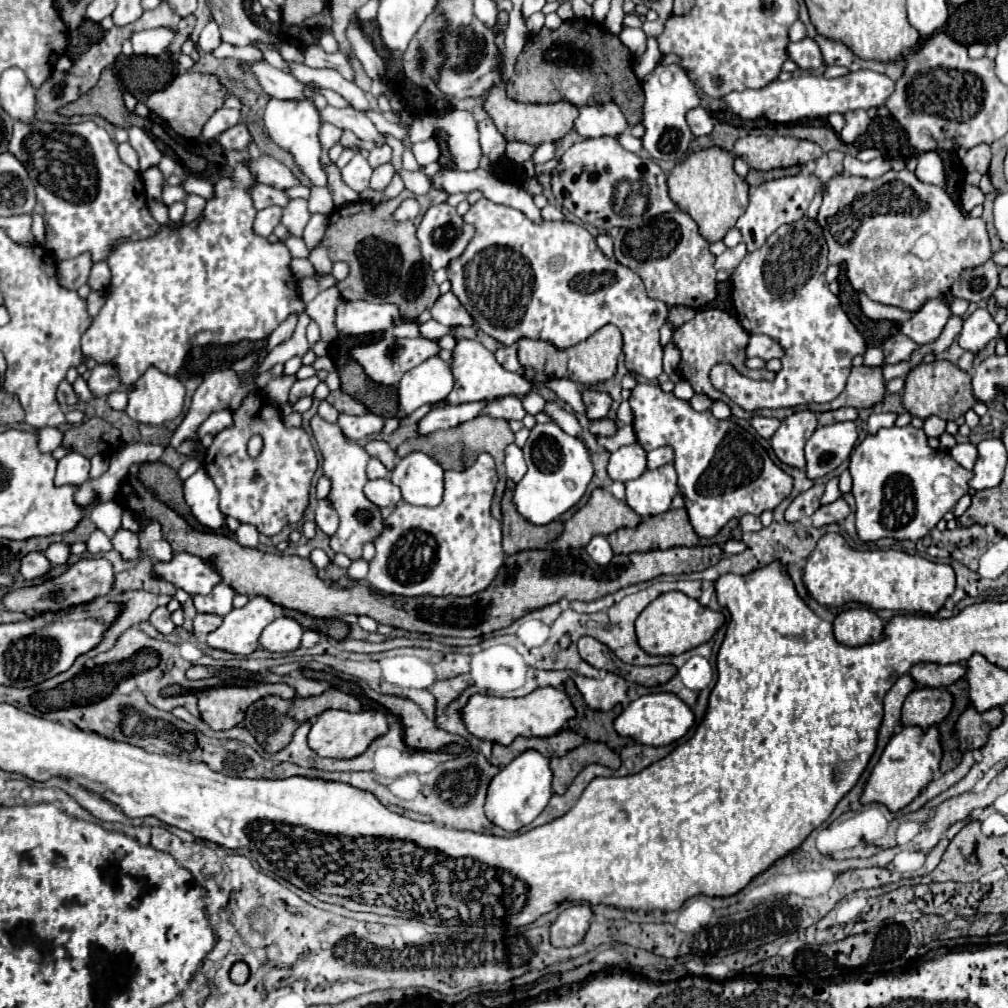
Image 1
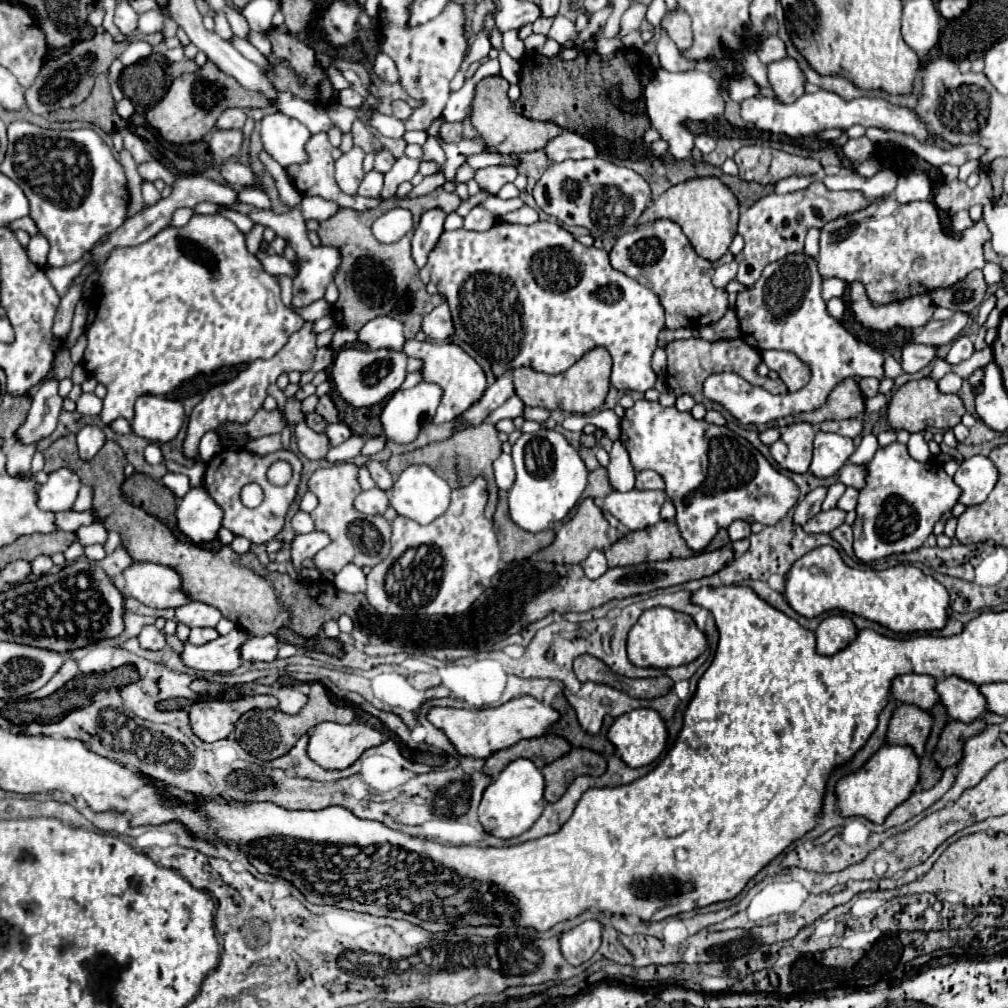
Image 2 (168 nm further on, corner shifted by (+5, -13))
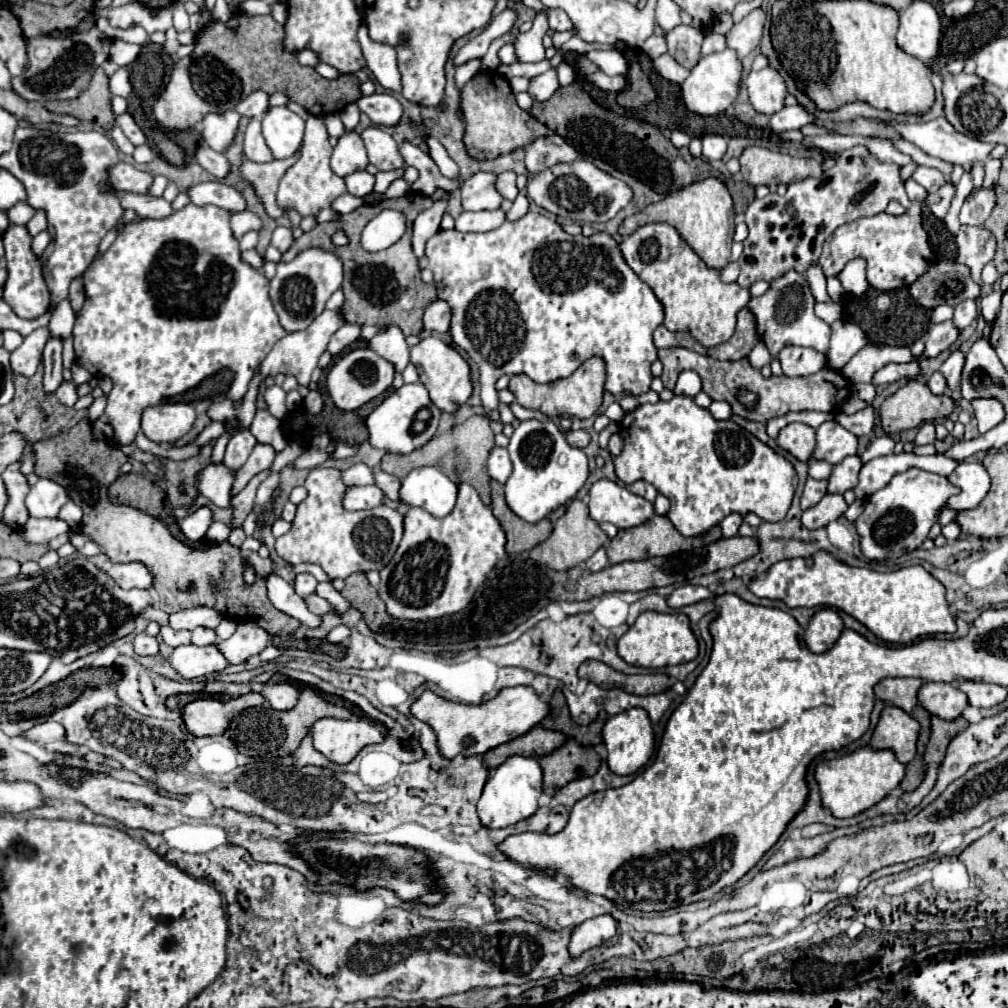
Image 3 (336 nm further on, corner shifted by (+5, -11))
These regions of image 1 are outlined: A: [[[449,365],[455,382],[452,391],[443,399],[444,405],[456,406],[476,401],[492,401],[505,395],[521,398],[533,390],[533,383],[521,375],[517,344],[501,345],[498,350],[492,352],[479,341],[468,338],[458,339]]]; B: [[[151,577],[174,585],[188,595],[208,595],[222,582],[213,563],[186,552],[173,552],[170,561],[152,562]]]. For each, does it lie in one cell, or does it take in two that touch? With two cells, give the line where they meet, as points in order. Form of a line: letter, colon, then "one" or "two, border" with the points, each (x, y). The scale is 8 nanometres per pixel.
A: two, border (495, 352), (495, 358), (507, 370), (520, 372)
B: one

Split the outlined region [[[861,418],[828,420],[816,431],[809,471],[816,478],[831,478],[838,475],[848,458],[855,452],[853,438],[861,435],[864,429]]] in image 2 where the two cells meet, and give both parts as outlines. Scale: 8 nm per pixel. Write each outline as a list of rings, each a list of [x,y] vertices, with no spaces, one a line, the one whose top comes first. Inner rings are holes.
[[[855,417],[839,421],[828,420],[818,426],[818,430],[822,432],[837,433],[840,436],[847,436],[853,439],[861,435],[861,431],[864,429],[863,425],[861,418]]]
[[[817,429],[809,471],[820,479],[838,475],[841,468],[849,462],[848,458],[853,455],[855,449],[852,438]]]

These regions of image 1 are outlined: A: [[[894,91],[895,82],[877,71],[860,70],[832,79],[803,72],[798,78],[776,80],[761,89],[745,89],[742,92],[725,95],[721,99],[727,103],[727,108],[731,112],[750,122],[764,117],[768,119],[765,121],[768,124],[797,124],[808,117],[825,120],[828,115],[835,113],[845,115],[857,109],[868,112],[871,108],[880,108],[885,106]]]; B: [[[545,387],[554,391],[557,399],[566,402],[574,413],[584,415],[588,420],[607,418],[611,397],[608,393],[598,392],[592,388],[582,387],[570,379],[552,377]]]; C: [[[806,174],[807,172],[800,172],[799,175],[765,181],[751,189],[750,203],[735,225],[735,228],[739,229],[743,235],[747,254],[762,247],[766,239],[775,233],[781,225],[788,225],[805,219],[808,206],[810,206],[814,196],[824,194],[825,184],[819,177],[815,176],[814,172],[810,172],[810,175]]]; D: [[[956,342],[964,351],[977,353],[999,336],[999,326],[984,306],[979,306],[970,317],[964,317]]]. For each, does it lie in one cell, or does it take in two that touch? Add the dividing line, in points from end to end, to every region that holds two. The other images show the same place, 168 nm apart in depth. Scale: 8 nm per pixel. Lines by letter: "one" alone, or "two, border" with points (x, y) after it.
A: one
B: two, border (582, 387), (580, 395), (585, 405), (585, 415)
C: one
D: one

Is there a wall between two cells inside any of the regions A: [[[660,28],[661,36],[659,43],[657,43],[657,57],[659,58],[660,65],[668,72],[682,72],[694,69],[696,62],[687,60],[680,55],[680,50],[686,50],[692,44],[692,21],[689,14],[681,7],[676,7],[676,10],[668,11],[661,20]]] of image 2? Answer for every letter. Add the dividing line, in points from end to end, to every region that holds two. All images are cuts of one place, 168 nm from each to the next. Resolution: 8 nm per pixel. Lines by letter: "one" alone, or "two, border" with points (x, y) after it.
A: two, border (662, 31), (671, 40), (680, 49)

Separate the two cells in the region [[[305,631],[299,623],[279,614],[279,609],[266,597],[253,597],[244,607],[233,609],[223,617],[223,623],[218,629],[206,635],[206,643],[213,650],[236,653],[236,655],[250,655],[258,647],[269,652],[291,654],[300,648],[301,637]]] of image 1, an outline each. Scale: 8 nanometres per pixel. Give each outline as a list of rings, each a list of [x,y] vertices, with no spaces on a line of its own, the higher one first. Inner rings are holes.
[[[253,597],[244,607],[233,609],[223,617],[218,629],[206,635],[213,650],[250,655],[259,647],[262,631],[277,619],[279,609],[266,597]]]
[[[278,614],[277,619],[269,623],[259,638],[259,647],[269,652],[291,654],[300,648],[301,637],[305,631],[299,623]]]

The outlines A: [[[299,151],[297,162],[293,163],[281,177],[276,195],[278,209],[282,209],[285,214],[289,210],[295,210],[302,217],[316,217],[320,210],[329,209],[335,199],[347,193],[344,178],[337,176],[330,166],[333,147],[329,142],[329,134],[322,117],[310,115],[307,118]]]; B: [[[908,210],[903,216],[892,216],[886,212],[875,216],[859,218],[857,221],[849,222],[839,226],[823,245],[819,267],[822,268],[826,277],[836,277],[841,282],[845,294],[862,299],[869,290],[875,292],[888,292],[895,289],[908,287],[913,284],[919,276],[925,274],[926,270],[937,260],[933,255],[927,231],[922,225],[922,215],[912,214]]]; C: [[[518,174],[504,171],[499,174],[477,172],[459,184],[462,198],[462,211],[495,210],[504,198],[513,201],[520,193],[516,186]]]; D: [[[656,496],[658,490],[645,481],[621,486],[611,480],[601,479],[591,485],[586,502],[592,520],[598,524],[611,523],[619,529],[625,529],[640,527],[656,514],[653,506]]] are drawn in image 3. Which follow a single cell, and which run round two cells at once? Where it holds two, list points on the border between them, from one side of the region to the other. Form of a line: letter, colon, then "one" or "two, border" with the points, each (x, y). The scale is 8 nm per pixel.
A: one
B: two, border (836, 276), (850, 260), (860, 257), (865, 262), (865, 276), (871, 289)
C: two, border (496, 175), (493, 179), (493, 187), (503, 199)
D: two, border (627, 486), (628, 489), (638, 496), (652, 503)

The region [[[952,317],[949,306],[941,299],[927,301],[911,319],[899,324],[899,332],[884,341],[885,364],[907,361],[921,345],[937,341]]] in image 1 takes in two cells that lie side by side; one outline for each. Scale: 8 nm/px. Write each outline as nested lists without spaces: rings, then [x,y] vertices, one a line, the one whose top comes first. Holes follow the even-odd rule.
[[[934,298],[927,301],[911,319],[899,324],[899,333],[920,345],[934,343],[952,317],[953,313],[949,306],[941,299]]]
[[[896,332],[895,335],[891,335],[889,339],[886,339],[883,344],[883,354],[885,354],[885,364],[896,364],[902,361],[907,361],[910,356],[918,351],[921,345],[915,343],[906,337],[906,335]]]

